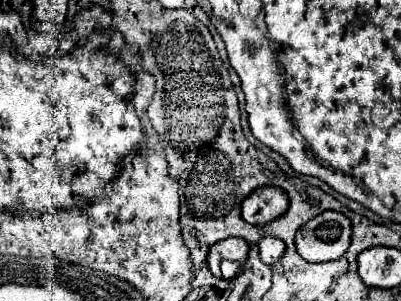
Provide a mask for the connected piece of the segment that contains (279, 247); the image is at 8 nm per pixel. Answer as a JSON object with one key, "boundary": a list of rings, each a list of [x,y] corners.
{"boundary":[[[263,237],[259,241],[259,255],[261,255],[261,261],[265,265],[273,265],[277,263],[285,253],[285,243],[277,237]]]}

